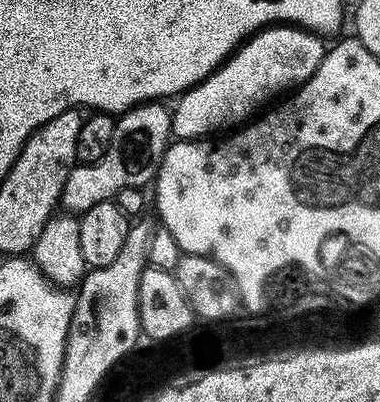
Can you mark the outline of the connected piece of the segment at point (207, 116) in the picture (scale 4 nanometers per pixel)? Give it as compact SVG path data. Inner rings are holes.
M279 23L261 29L242 42L219 69L173 102L171 134L180 141L196 141L233 130L251 120L267 103L303 85L313 75L326 54L327 46L322 41L319 34L293 25Z

